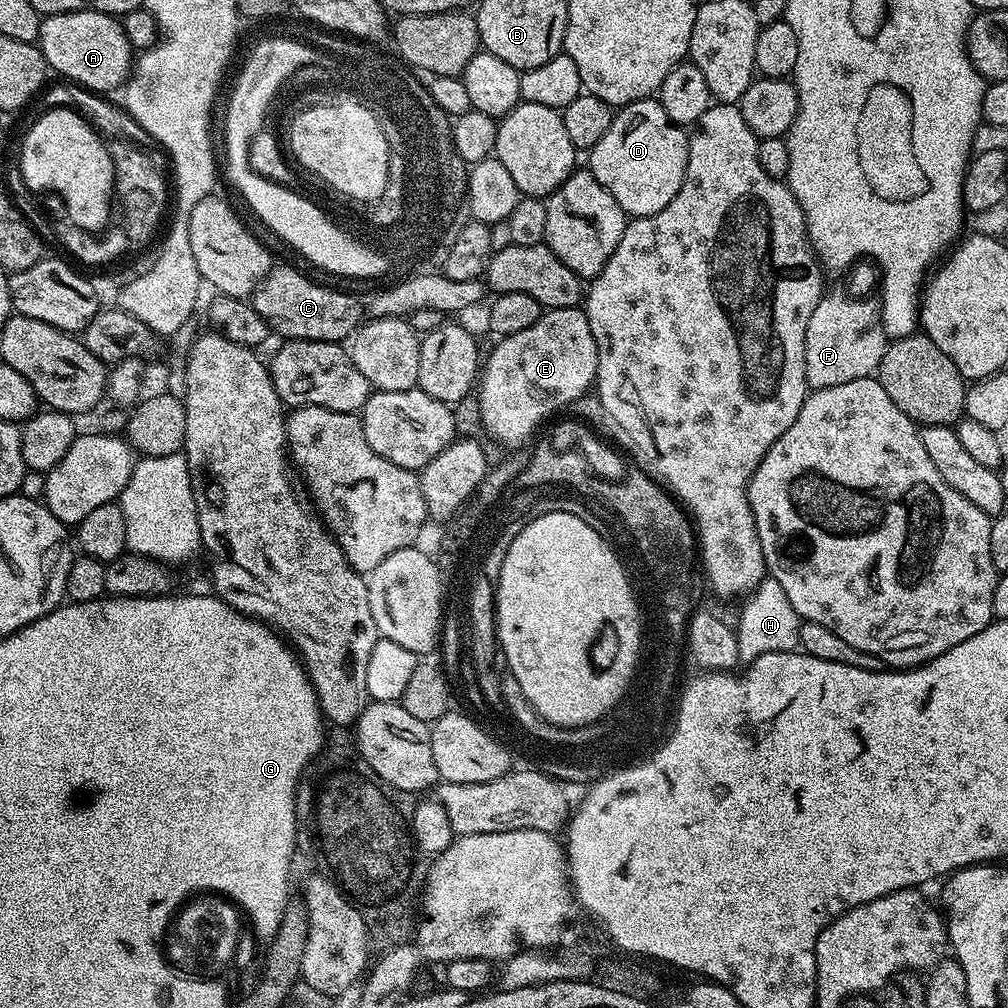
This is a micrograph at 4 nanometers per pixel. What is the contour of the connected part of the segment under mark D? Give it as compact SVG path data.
M659 99L635 100L613 115L610 130L587 153L587 167L629 217L658 214L678 194L686 174L689 133L662 110Z

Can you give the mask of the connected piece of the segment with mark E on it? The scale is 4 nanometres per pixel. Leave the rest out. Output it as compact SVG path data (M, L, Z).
M583 307L545 311L534 326L499 337L495 342L478 377L478 420L509 443L521 439L527 445L533 439L532 431L551 412L574 403L587 388L589 391L595 385L598 350Z

